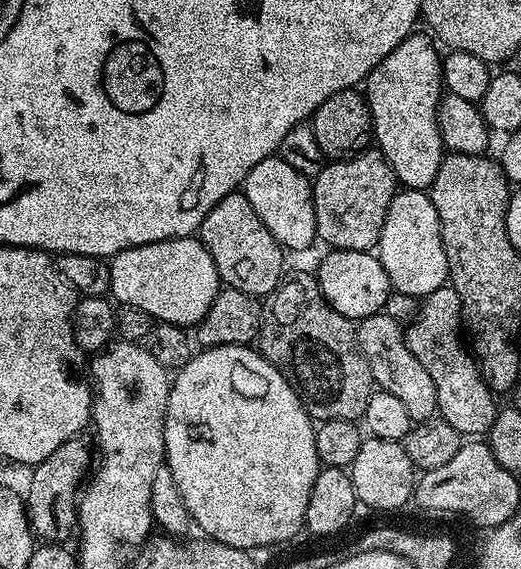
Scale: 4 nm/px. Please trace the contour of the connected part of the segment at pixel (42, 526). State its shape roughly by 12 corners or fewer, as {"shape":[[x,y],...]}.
{"shape":[[75,437],[29,472],[26,516],[39,540],[75,530],[92,447]]}

